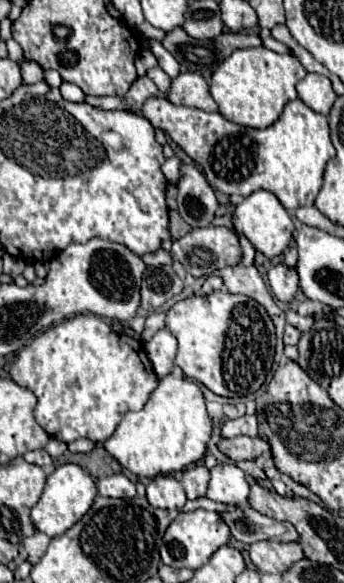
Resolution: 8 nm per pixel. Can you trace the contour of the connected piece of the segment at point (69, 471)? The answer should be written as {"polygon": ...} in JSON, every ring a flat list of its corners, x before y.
{"polygon":[[66,463,56,467,48,479,46,479,46,487,44,493,40,497,40,501,32,507,32,523,36,527,36,531,46,533,48,537,58,537,64,531,68,531,74,523,78,523,82,519,82,515,90,509,94,497,98,495,94,479,80,467,74,463]]}

